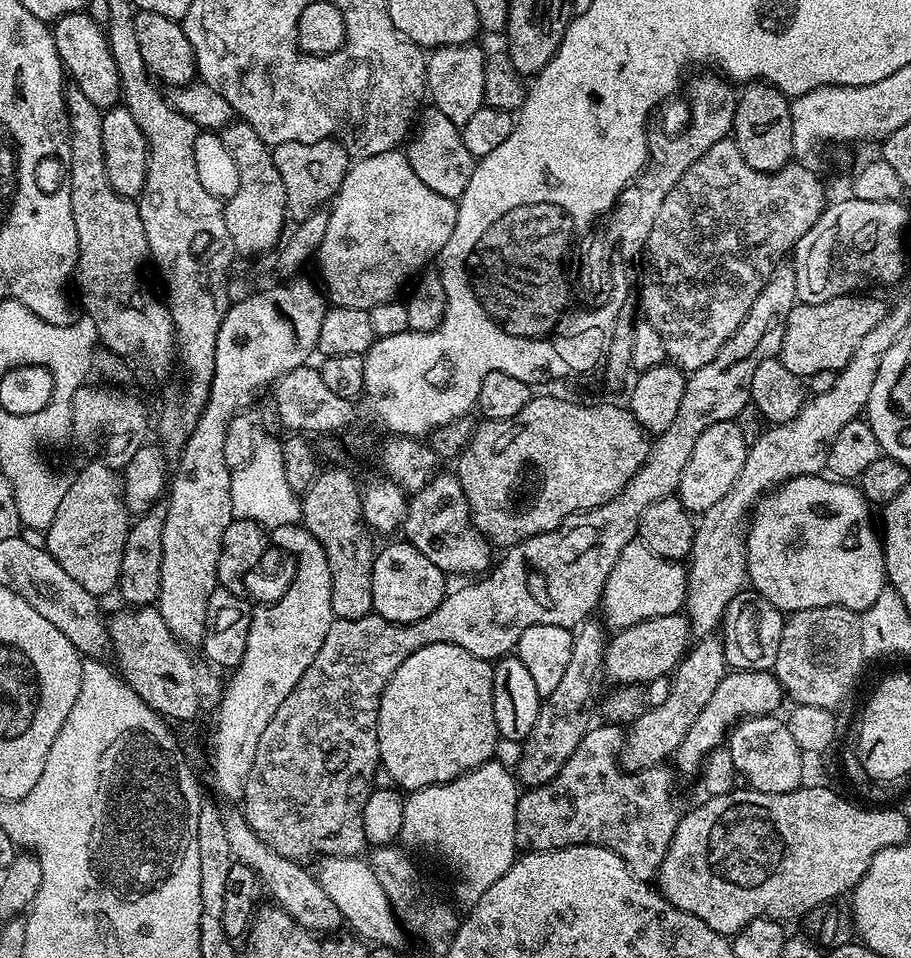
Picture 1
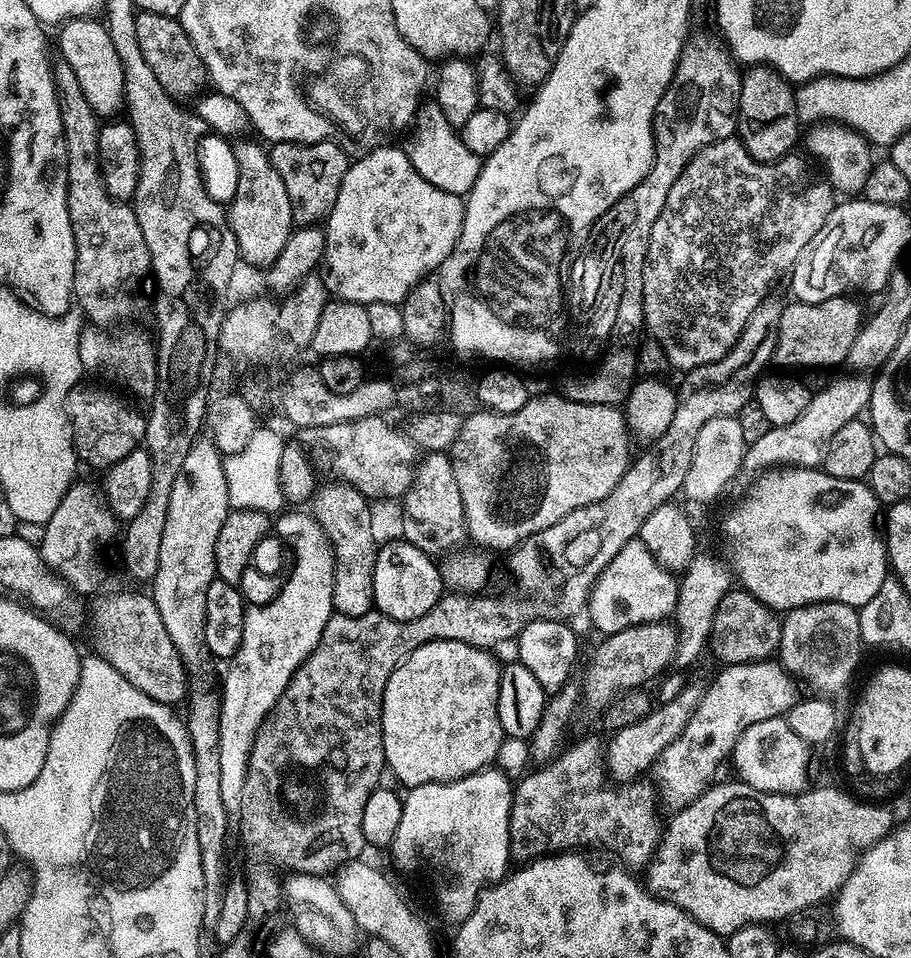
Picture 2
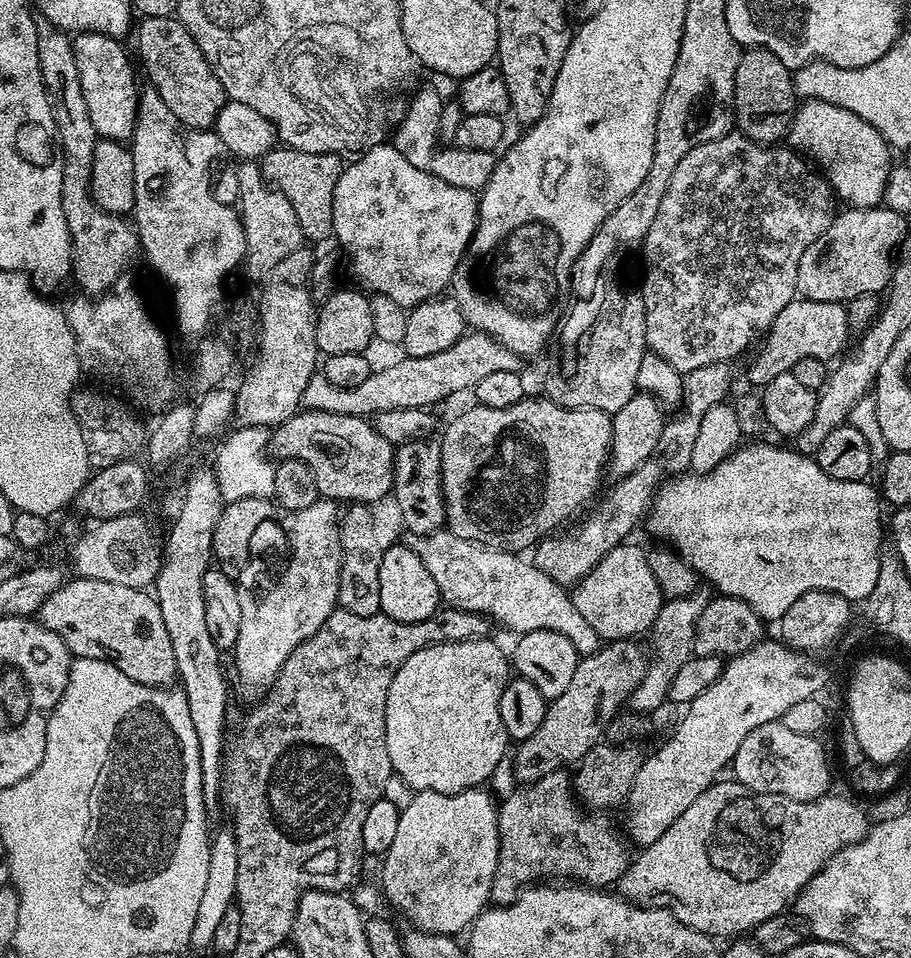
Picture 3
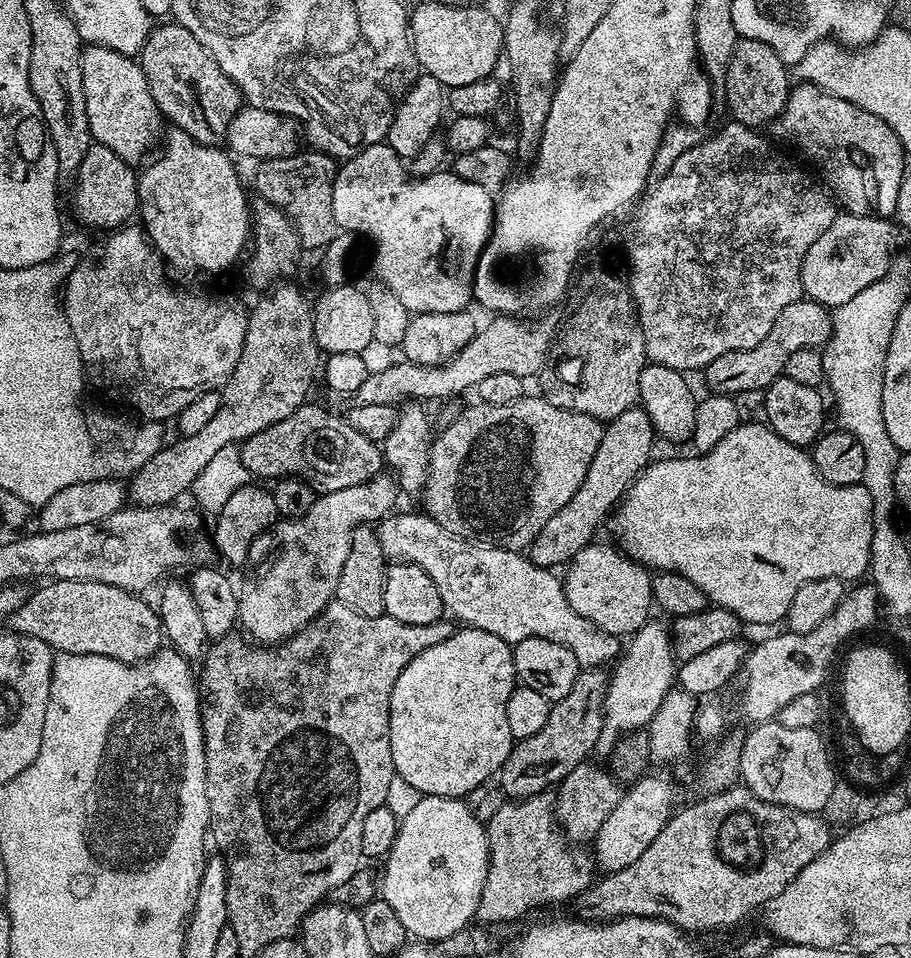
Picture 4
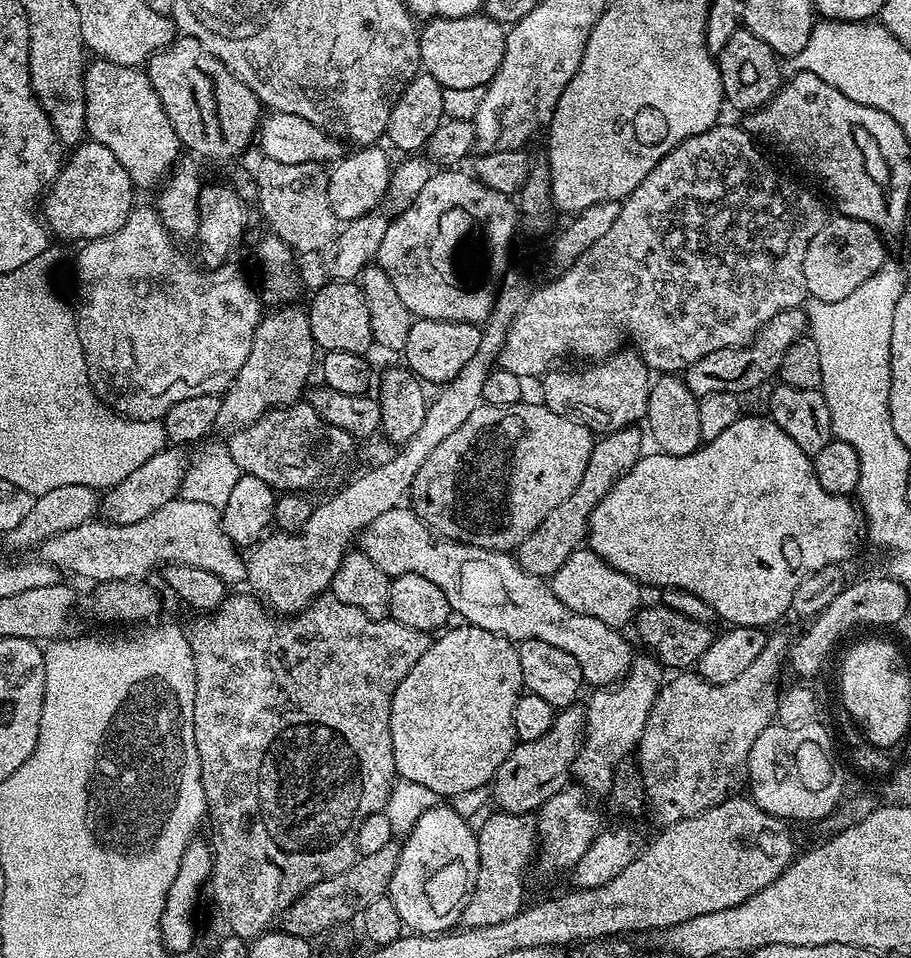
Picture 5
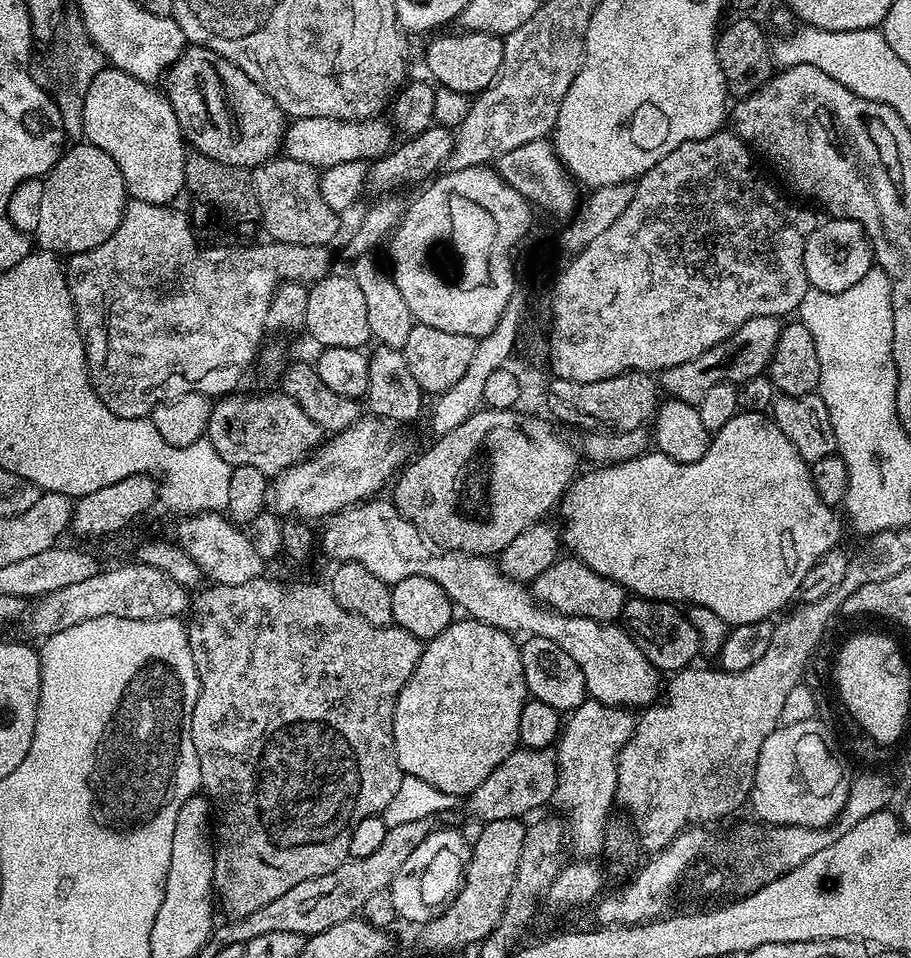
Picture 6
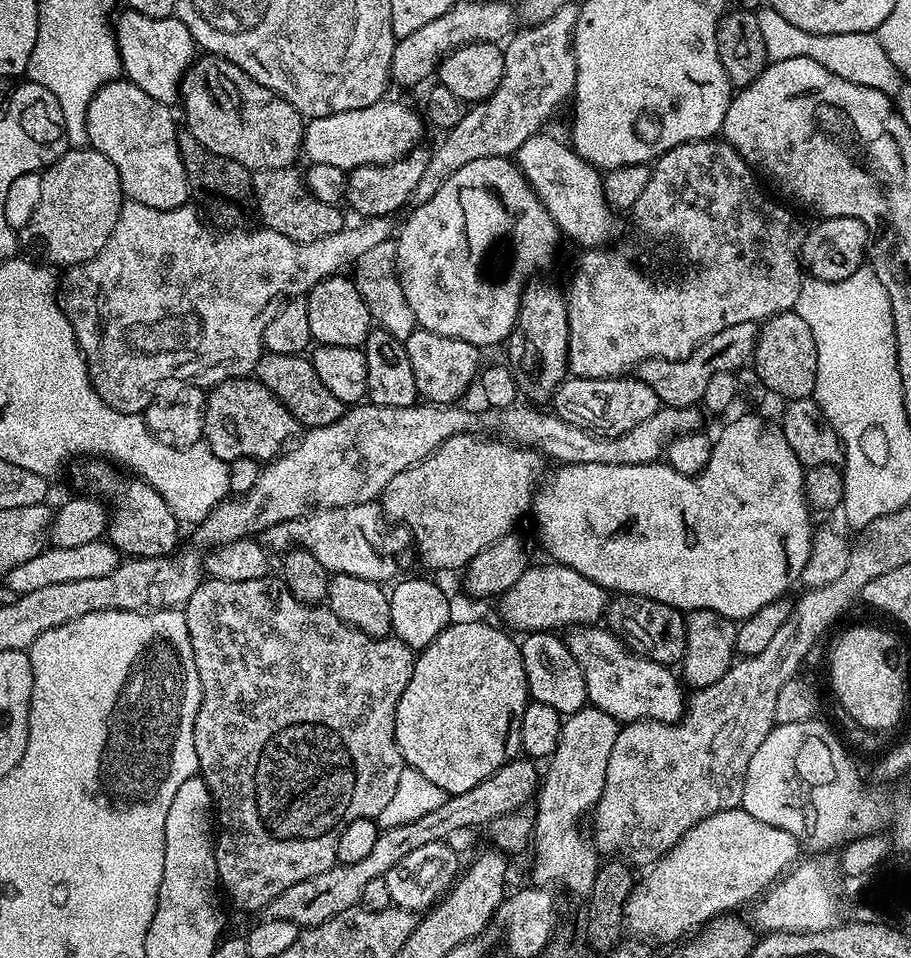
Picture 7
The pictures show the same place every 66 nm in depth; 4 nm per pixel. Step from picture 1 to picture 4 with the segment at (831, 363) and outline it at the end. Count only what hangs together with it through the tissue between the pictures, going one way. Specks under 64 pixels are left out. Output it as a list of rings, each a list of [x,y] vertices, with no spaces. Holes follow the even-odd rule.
[[[807,298],[798,302],[790,302],[782,314],[770,326],[770,334],[758,342],[750,350],[738,350],[730,354],[722,354],[714,358],[707,368],[703,369],[702,376],[708,379],[708,384],[713,393],[735,394],[742,390],[764,390],[785,375],[790,356],[803,348],[823,349],[832,337],[832,312],[823,304]]]

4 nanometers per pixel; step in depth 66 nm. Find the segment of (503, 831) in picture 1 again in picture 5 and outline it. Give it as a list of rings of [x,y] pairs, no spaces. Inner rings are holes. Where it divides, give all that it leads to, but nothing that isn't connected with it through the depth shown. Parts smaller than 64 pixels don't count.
[[[450,806],[426,810],[426,814],[418,818],[412,831],[407,833],[406,839],[401,843],[398,866],[394,866],[394,874],[386,893],[394,902],[394,910],[398,910],[398,918],[402,918],[405,929],[416,934],[439,934],[455,929],[461,923],[464,905],[476,882],[479,865],[476,833],[472,832],[465,817]]]

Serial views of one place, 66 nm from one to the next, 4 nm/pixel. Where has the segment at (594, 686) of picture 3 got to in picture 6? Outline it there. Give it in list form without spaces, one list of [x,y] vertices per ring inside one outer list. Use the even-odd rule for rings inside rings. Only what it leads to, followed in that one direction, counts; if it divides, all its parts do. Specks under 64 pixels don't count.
[[[517,747],[516,751],[510,754],[510,758],[506,758],[506,762],[493,770],[490,778],[482,782],[482,786],[478,786],[467,796],[467,815],[482,820],[485,824],[495,820],[520,820],[527,812],[551,801],[557,782],[558,766],[552,748]]]

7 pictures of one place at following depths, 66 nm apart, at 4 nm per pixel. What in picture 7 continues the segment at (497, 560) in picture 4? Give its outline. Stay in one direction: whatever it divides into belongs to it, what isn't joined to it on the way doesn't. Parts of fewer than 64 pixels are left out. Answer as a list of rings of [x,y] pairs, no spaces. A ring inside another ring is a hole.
[[[376,502],[317,508],[306,516],[264,529],[262,540],[273,553],[284,554],[293,546],[304,548],[318,558],[329,574],[354,574],[354,578],[366,578],[381,586],[401,575],[400,564],[407,562],[408,548],[410,552],[414,544],[411,532],[403,526],[390,526],[384,509]],[[607,627],[573,628],[567,633],[566,643],[578,666],[582,666],[589,705],[610,714],[617,722],[657,720],[674,724],[684,715],[686,692],[681,677],[677,673],[675,676],[669,665],[631,652]]]

